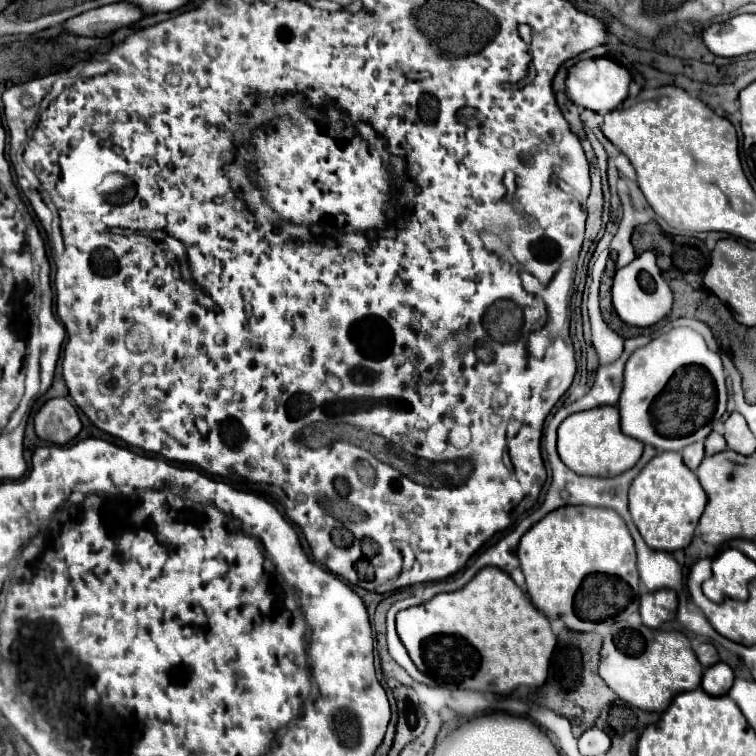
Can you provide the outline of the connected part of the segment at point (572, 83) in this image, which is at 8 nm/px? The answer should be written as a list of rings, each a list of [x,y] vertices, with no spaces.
[[[591,58],[581,60],[569,68],[565,80],[565,94],[579,108],[587,108],[593,112],[611,112],[629,96],[629,84],[631,74],[625,66],[607,58]]]

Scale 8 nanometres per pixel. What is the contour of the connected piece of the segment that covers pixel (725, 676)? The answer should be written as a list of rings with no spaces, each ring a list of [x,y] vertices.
[[[717,662],[715,666],[707,668],[701,680],[701,688],[711,696],[723,696],[733,686],[733,670],[725,662]]]

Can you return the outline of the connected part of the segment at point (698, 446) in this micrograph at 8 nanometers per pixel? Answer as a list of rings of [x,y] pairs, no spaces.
[[[695,442],[695,444],[689,444],[685,450],[683,450],[683,462],[689,470],[697,470],[697,466],[701,464],[701,460],[705,458],[705,446],[703,442]]]

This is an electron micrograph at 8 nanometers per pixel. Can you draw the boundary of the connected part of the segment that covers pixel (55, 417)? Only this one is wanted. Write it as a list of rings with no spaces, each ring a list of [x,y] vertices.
[[[53,398],[35,414],[35,432],[41,440],[63,446],[81,432],[81,420],[65,398]]]

